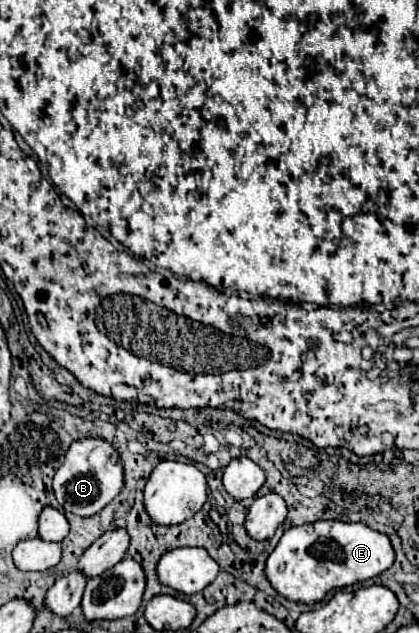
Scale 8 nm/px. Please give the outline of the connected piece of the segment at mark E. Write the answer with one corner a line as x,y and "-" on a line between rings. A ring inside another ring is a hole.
321,520
293,526
283,532
279,544
265,562
265,576
283,598
297,604
315,604
321,602
331,590
347,588
379,576
391,568
393,560
395,554
389,538
371,530
367,524

